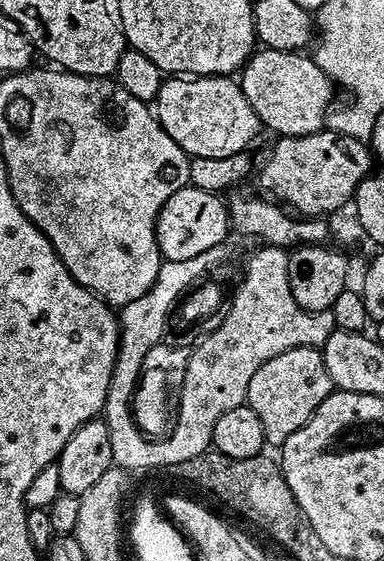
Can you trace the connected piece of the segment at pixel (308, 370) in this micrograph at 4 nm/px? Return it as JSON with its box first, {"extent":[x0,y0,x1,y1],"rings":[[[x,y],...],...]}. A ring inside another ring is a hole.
{"extent":[245,346,334,446],"rings":[[[317,346],[292,348],[283,354],[275,354],[255,374],[251,374],[251,382],[245,391],[247,407],[259,414],[259,422],[263,422],[265,443],[269,446],[280,446],[285,443],[295,430],[299,430],[315,414],[315,410],[334,391],[331,374],[327,374],[327,366],[322,349]]]}

